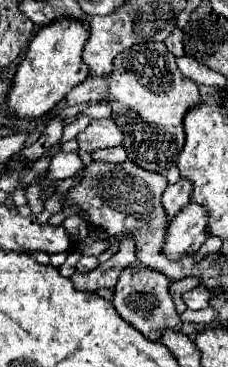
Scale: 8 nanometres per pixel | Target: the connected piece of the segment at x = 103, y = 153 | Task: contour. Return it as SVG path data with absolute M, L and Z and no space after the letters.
M118 145L118 147L112 147L112 149L94 151L92 159L96 159L96 161L108 161L108 163L124 163L128 159L128 155L126 155L124 147Z

